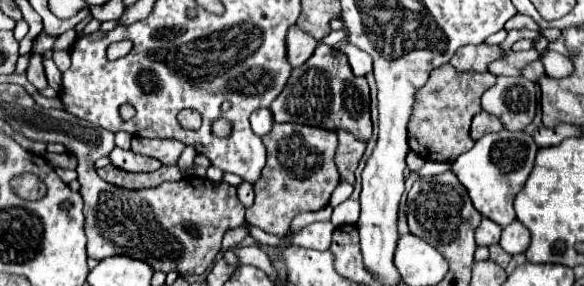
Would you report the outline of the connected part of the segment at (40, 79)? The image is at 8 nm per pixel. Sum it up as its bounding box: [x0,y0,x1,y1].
[27,53,47,91]

